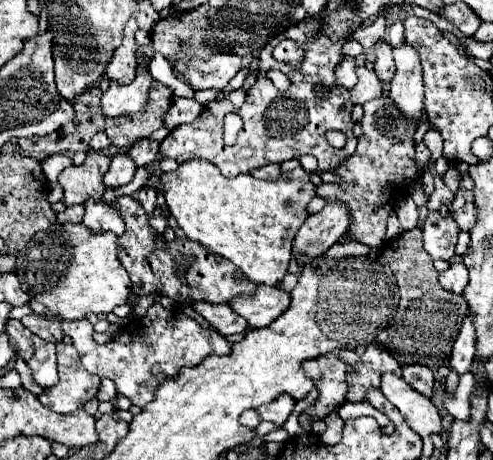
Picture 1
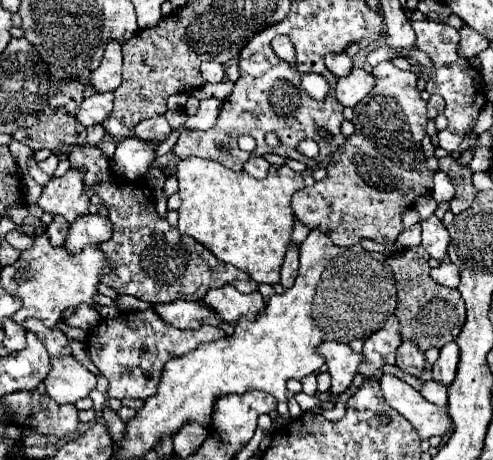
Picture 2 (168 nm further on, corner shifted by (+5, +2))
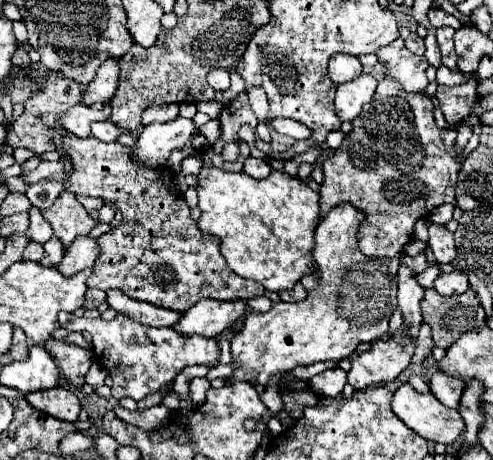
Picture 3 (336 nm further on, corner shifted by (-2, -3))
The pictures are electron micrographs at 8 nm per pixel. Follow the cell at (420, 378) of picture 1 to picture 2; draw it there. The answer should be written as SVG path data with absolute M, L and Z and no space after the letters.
M404 340L396 352L396 366L412 376L420 376L424 370L424 364L426 364L426 360L424 360L424 354L420 352L420 348L416 348L416 344L412 344L412 340Z

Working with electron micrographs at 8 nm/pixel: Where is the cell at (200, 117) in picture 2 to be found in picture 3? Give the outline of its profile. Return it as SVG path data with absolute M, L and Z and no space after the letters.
M177 117L171 123L153 123L143 127L131 155L137 165L145 169L163 169L169 155L175 149L189 145L191 137L199 133L199 127L191 119Z

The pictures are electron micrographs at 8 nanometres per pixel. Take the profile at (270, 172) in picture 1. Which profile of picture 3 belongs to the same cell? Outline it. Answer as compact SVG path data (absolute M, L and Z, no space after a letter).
M249 157L249 159L245 161L245 167L243 167L243 171L245 171L247 175L255 177L255 179L265 179L265 177L271 173L271 167L269 167L265 161L261 161L261 159Z

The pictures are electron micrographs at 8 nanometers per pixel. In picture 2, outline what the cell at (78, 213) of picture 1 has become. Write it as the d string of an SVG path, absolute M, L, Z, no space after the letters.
M56 216L56 218L52 220L52 224L46 228L46 234L48 234L48 238L50 238L50 244L52 244L52 246L62 246L64 240L66 240L68 230L70 230L70 224L64 222L60 216Z

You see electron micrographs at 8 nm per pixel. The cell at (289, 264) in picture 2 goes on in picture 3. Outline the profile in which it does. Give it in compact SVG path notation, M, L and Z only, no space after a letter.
M295 283L295 287L293 287L293 289L287 289L287 291L281 291L281 293L279 293L281 301L291 301L291 303L301 301L305 295L307 295L307 291L303 289L303 285L301 285L301 283Z

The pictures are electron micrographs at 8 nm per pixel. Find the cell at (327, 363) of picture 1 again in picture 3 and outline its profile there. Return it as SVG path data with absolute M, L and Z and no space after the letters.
M375 341L369 351L357 353L347 371L347 383L363 389L373 383L387 383L401 375L411 363L415 341L411 345L395 345L395 341Z

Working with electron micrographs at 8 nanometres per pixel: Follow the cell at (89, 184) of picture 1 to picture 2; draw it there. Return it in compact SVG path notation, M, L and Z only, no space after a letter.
M68 170L64 176L60 178L50 178L50 182L44 186L42 190L42 196L36 200L36 204L48 212L48 214L60 214L64 216L70 224L78 218L78 216L84 216L88 214L88 206L90 206L90 196L86 196L86 190L84 190L84 172L80 170Z

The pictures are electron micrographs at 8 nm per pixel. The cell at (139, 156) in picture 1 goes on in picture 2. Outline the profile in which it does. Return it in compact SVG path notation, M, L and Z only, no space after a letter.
M154 116L154 118L142 120L140 124L136 124L134 132L140 140L160 144L162 140L166 140L166 136L172 132L172 128L164 116Z

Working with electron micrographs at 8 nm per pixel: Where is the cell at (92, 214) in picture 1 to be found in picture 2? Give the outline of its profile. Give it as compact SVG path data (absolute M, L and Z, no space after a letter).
M86 214L80 216L72 226L66 236L64 248L68 254L78 254L84 250L84 246L90 244L102 244L112 236L112 224L106 216L102 214Z

